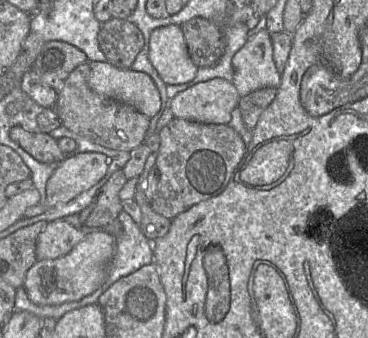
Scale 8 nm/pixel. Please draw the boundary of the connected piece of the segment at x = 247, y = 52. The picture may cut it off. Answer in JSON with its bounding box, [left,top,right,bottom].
[232,29,281,97]

